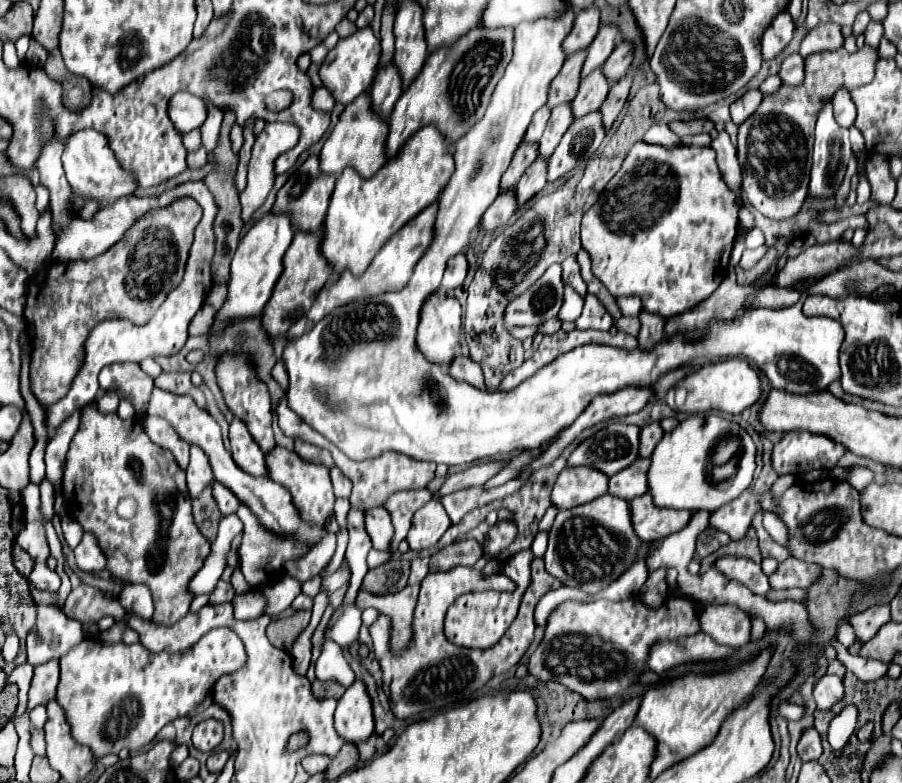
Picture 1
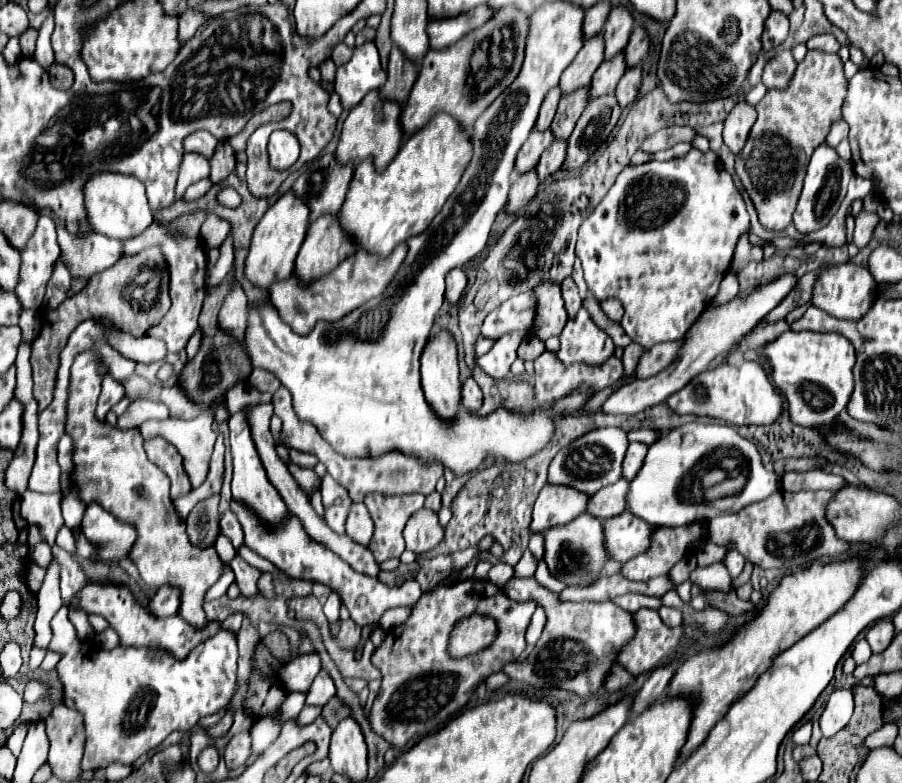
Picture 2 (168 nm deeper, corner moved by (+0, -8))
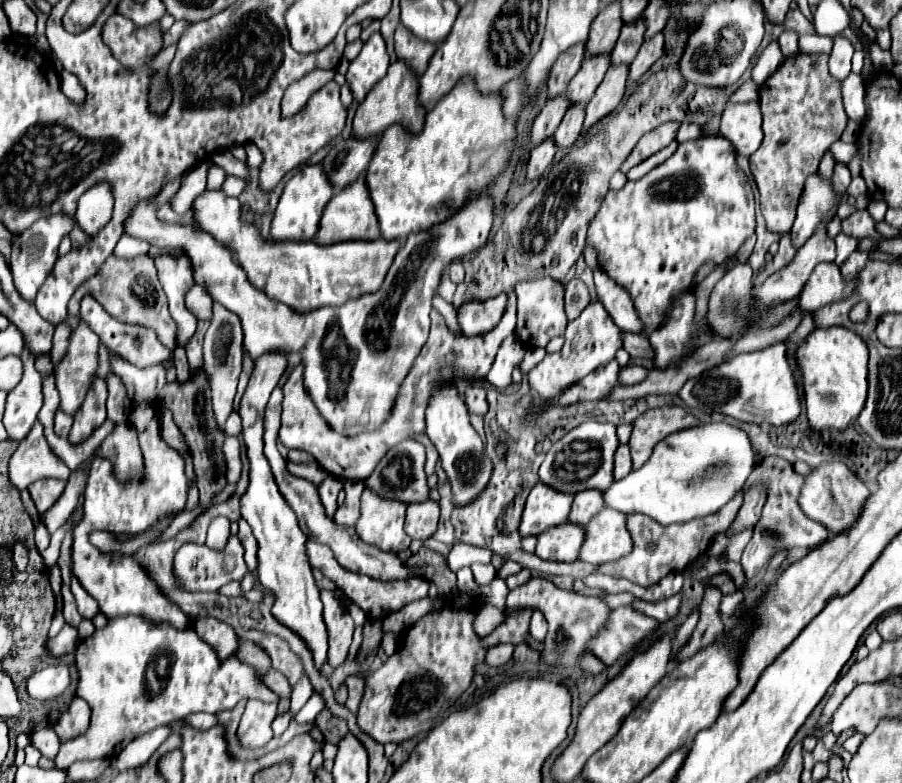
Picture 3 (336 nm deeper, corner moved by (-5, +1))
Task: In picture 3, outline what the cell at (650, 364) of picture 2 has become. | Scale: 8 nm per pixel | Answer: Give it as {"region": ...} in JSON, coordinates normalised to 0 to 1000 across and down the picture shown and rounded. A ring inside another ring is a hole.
{"region":[[[703,465],[703,467],[694,467],[694,470],[690,470],[687,473],[687,490],[707,490],[707,488],[712,488],[716,480],[721,478],[721,473],[718,470],[714,470],[714,467],[707,467],[707,465]]]}

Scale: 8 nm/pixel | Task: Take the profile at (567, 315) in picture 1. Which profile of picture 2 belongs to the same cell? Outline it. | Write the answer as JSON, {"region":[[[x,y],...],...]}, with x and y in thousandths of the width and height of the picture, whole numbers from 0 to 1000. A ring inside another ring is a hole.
{"region":[[[602,359],[593,369],[595,379],[595,402],[586,428],[604,436],[609,430],[620,430],[629,413],[629,400],[622,382],[622,367],[613,359]]]}

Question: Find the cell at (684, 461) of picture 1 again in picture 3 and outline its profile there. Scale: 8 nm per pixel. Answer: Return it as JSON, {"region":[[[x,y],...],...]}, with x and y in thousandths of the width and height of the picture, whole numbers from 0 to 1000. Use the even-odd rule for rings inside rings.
{"region":[[[785,539],[785,542],[758,547],[732,562],[725,570],[721,587],[712,598],[681,616],[681,621],[672,626],[672,646],[681,651],[690,651],[694,656],[716,656],[727,667],[732,667],[734,672],[778,662],[792,656],[792,651],[798,651],[807,639],[812,639],[823,626],[827,610],[838,598],[838,582],[840,577],[836,575],[831,557],[812,542]]]}

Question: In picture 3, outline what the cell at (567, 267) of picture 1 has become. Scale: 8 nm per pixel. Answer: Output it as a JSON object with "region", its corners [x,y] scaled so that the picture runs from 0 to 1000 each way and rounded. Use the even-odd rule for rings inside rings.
{"region":[[[634,355],[630,363],[627,363],[627,401],[630,401],[630,409],[636,409],[654,386],[654,375],[652,375],[652,368],[647,365],[645,358],[641,355]]]}

